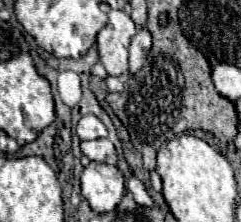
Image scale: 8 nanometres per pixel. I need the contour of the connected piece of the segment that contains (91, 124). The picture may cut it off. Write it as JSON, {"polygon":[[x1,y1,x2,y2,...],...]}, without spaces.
{"polygon":[[84,115,84,117,78,121,76,133,78,133,78,137,80,137,82,141,86,141,86,139,100,139,100,137,108,137,104,123,102,123,96,115]]}

